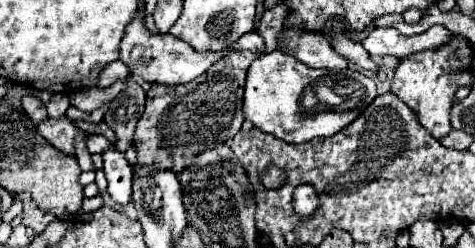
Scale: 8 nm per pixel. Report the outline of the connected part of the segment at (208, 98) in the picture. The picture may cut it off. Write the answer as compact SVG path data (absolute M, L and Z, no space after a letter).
M230 51L230 55L216 61L204 75L186 85L152 85L146 93L146 109L136 125L132 141L136 151L132 169L156 167L160 171L170 169L182 173L204 149L234 137L244 123L244 79L254 59L256 55L252 51Z

